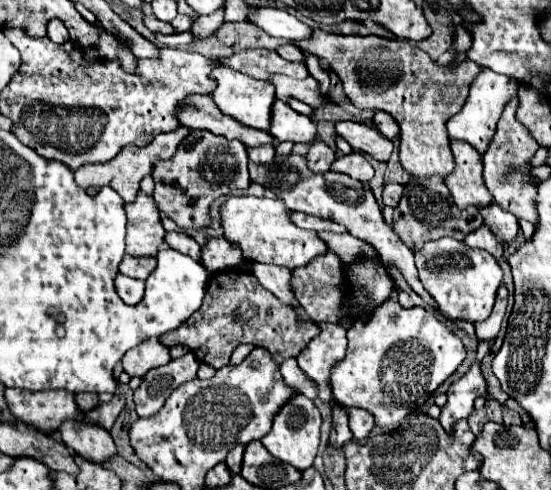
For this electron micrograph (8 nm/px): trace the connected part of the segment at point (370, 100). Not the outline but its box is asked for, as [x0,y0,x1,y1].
[292,29,480,177]

